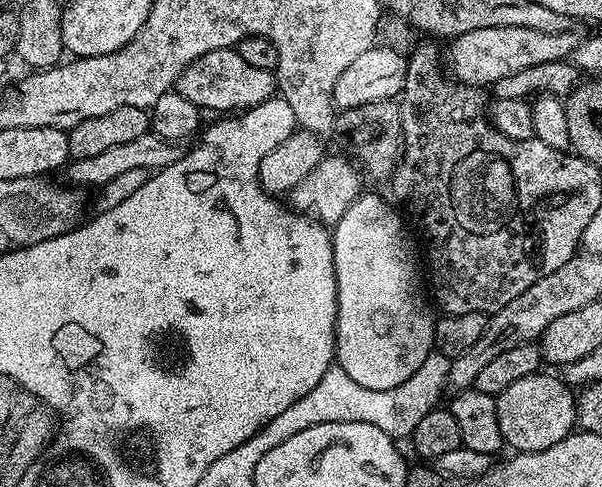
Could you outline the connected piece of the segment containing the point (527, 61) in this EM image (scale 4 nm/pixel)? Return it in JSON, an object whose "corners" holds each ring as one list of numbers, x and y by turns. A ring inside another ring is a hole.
{"corners":[[489,26,485,30,469,30,465,34,454,37,450,41,451,49,446,49,445,60,451,63,450,75,460,84,470,84,472,87,492,86,507,75,517,74,526,67,538,66,553,60,565,60,579,45,580,37,574,36,574,31,568,30,557,34,545,34,541,30,525,30,525,26]]}

